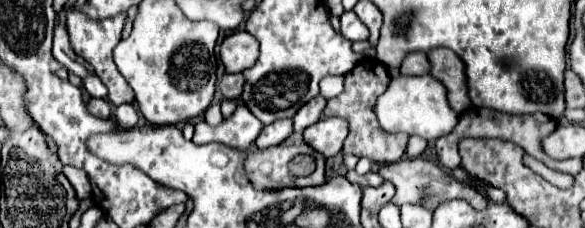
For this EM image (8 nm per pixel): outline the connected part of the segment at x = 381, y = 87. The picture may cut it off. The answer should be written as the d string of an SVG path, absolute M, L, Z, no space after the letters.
M376 59L360 61L350 73L344 75L344 91L326 103L326 117L344 117L350 123L350 135L344 141L344 153L352 153L356 157L368 157L376 163L396 163L404 157L404 149L408 143L408 135L392 135L380 129L374 105L376 99L386 91L390 83L390 75L386 65Z

